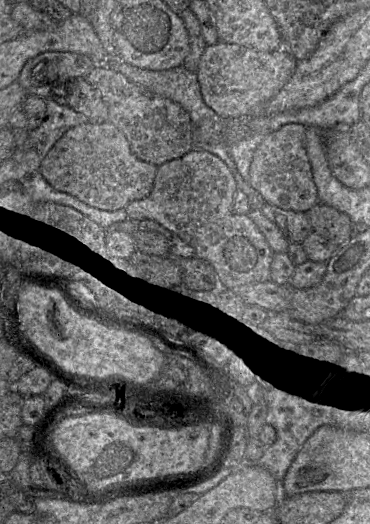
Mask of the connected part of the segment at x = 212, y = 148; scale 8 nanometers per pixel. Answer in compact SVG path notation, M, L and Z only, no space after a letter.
M226 145L194 146L185 155L160 165L151 193L125 207L128 219L154 220L172 234L177 234L189 242L195 249L195 256L208 261L218 274L222 286L228 289L238 289L244 284L270 280L270 268L275 254L249 215L238 214L234 210L238 190L235 172L237 172L236 166Z

